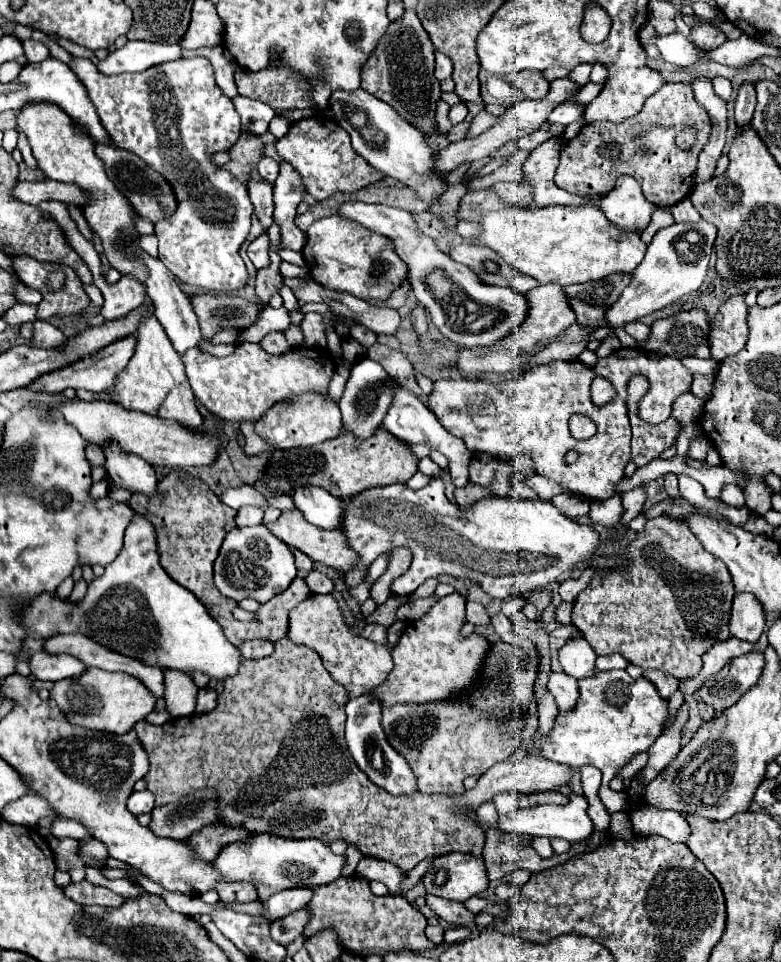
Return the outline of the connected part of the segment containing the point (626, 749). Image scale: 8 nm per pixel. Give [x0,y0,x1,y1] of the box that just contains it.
[511,670,669,814]

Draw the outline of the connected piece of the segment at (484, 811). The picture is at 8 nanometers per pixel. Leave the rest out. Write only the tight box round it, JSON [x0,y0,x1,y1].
[477,802,499,830]

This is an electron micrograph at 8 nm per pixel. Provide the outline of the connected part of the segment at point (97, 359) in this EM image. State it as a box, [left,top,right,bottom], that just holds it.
[27,336,133,394]

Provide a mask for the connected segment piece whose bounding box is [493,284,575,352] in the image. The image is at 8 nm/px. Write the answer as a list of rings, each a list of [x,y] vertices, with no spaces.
[[[561,284],[537,286],[531,292],[527,292],[527,300],[529,300],[527,320],[521,324],[521,328],[517,328],[505,340],[497,342],[493,348],[511,348],[511,350],[517,350],[517,352],[531,352],[537,344],[557,338],[567,326],[571,326],[575,322],[573,308],[569,308],[569,302],[567,302],[567,296],[565,296],[565,290],[563,290]]]

